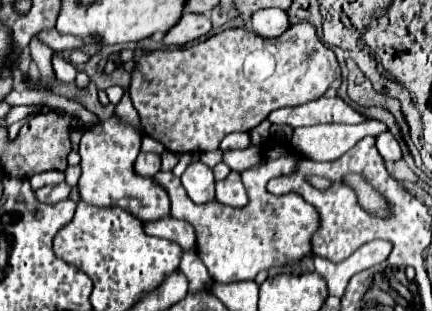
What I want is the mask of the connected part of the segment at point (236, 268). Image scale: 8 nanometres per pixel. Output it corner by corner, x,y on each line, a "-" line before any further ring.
282,156
278,160
262,160
254,168
246,170
242,176
244,176
246,192
248,192
248,204
242,206
242,208
230,208
230,206
218,204
218,200
210,200
210,204
194,204
186,196
186,190
182,188
180,178
176,178
172,172
158,172
154,176
154,180
162,188
166,188
166,192
170,196
170,202
172,202
172,214
174,214
174,218
182,218
182,220
186,220
186,222
190,222
194,226
194,230
196,230
198,258
208,268
210,278
214,282
228,284
228,282
240,282
240,280
254,280
256,274
262,272
262,270
282,268
282,266
288,266
288,264
298,264
306,256
312,256
310,238
318,230
318,214
314,212
314,206
306,204
306,200
302,200
302,196
298,196
298,194
274,196
274,194
266,192
266,184
268,184
270,178
288,174
292,168
294,168
292,158
290,156

